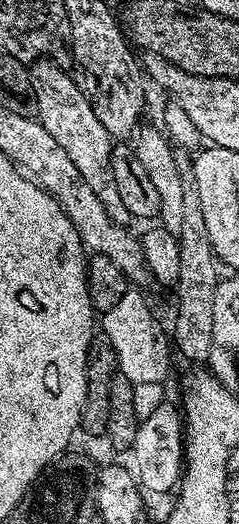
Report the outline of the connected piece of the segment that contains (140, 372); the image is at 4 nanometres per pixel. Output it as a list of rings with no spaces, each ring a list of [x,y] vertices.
[[[128,289],[125,297],[121,297],[117,305],[113,305],[113,309],[102,312],[101,331],[109,337],[109,341],[113,341],[113,349],[119,362],[118,374],[129,377],[129,381],[135,385],[153,385],[166,380],[173,351],[169,346],[168,336],[167,339],[163,336],[163,331],[143,294],[142,290]]]

